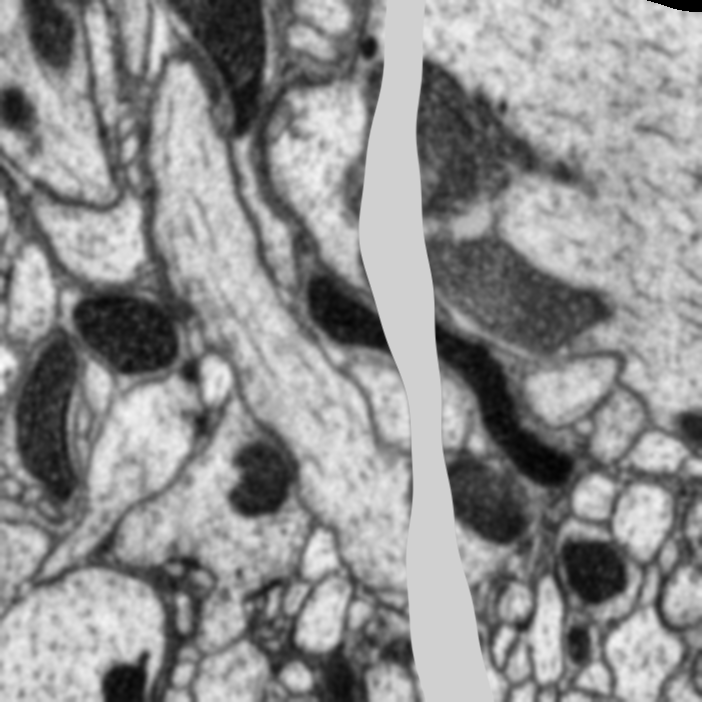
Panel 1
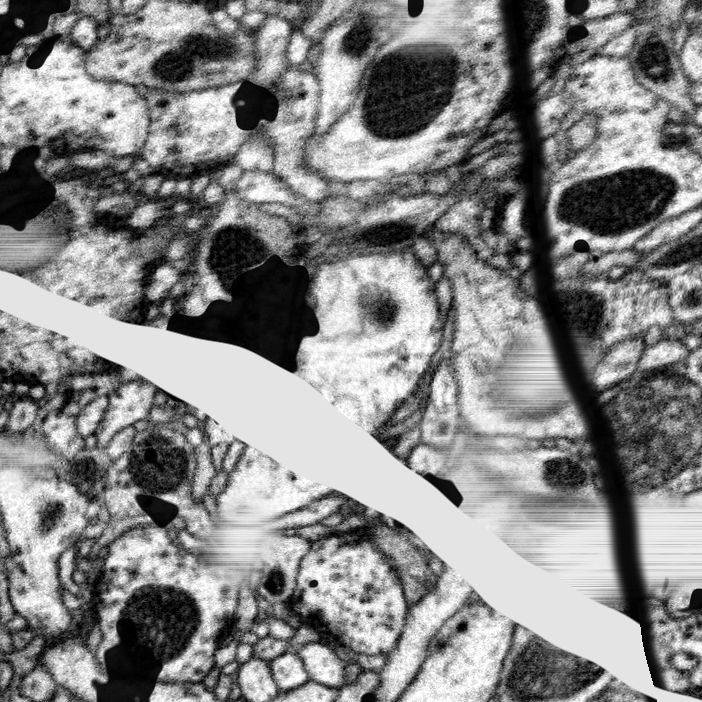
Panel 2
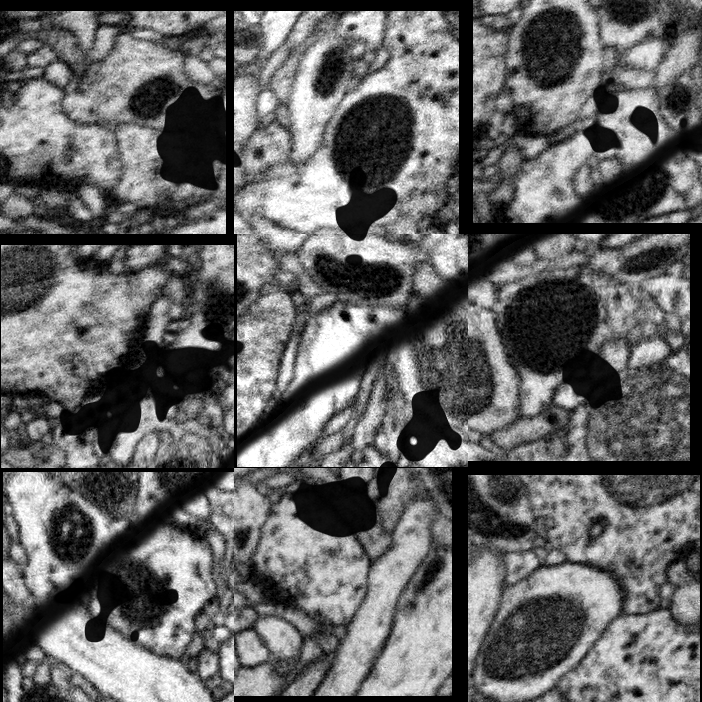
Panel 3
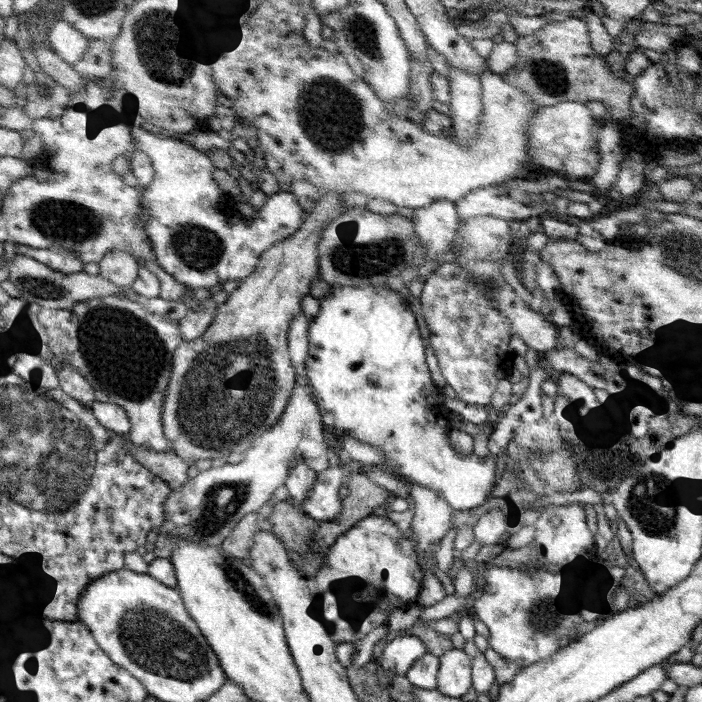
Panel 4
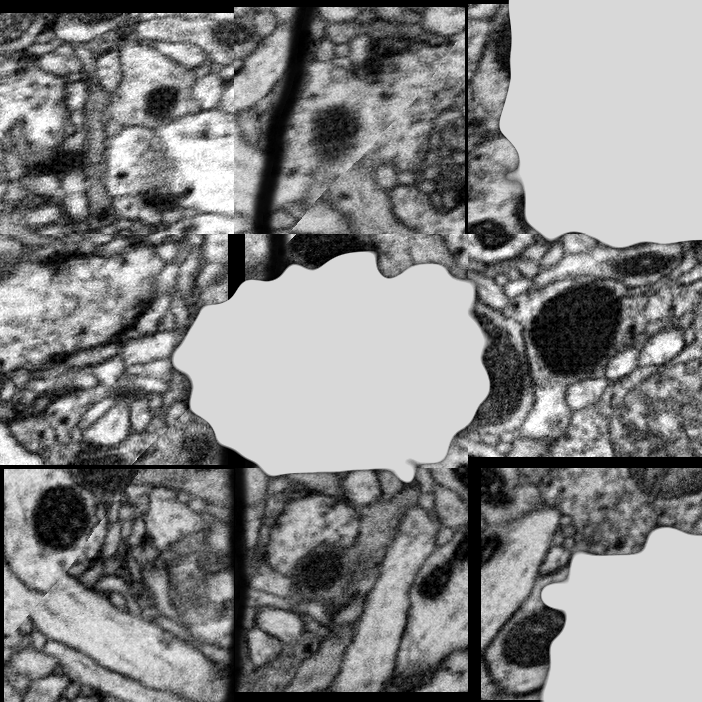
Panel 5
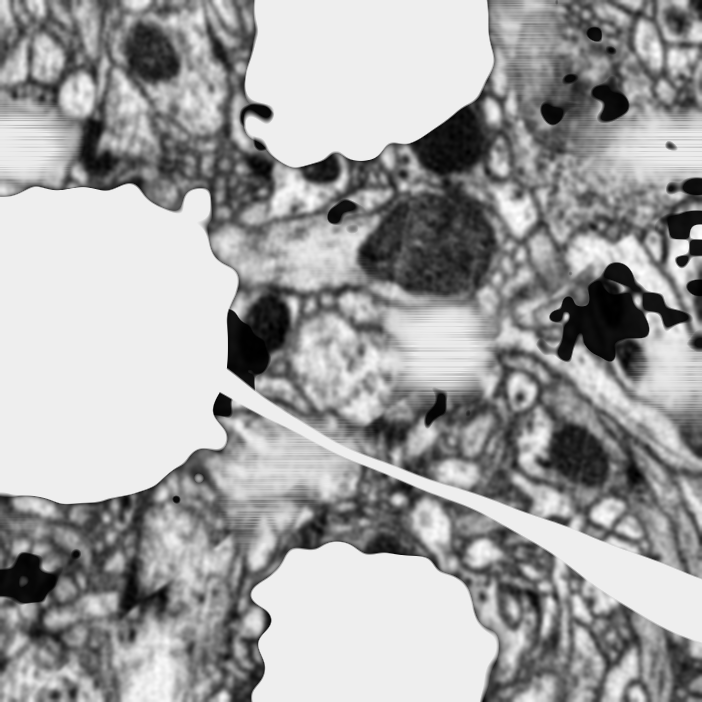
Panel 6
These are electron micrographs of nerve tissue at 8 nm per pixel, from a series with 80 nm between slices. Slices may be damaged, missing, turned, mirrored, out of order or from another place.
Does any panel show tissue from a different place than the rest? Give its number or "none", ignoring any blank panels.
1

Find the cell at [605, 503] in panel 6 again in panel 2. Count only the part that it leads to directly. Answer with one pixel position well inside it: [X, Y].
[325, 666]

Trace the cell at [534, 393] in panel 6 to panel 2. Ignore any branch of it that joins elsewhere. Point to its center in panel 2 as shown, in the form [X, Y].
[428, 462]

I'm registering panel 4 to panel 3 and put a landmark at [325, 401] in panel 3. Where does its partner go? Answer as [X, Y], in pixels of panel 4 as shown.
[361, 426]

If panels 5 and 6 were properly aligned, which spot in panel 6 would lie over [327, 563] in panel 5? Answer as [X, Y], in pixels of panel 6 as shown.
[574, 446]

